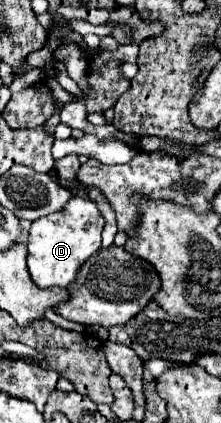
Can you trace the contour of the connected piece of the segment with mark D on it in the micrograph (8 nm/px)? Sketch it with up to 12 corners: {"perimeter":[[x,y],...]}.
{"perimeter":[[74,196],[30,226],[38,288],[68,288],[100,250],[104,218]]}

